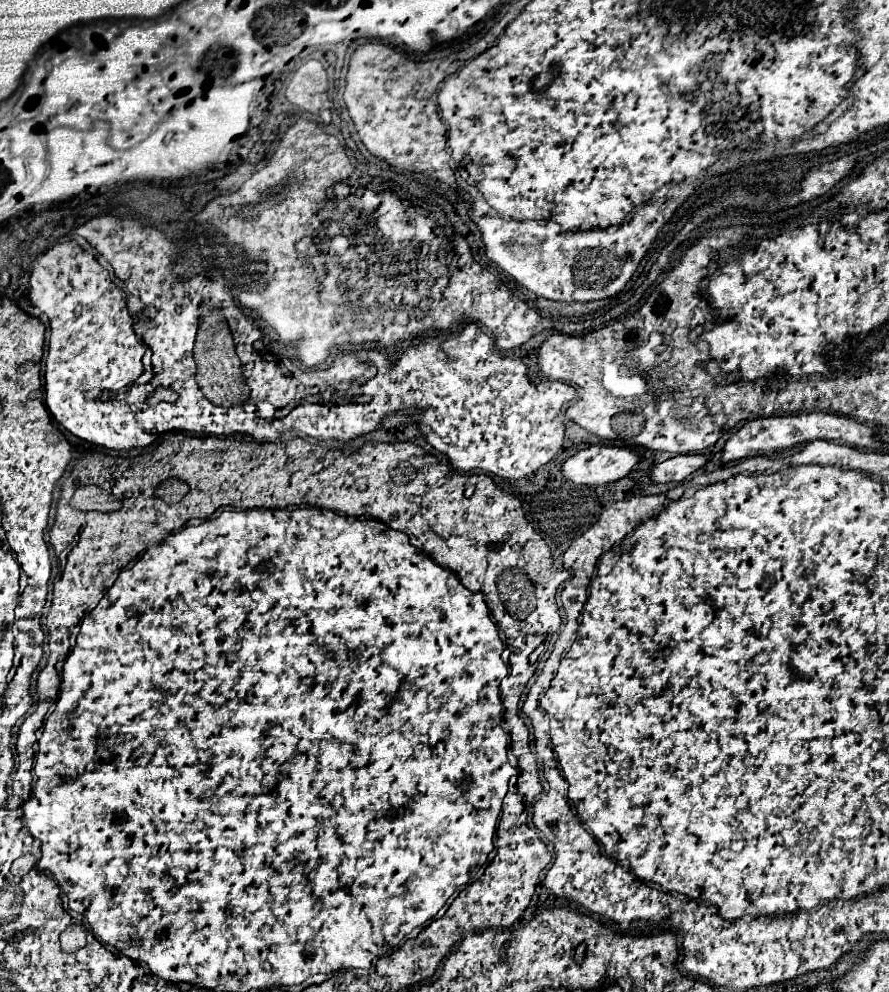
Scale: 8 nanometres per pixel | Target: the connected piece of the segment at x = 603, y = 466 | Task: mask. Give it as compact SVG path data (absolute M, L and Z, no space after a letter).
M589 446L563 464L563 474L575 484L609 484L625 478L639 456L629 448L617 446Z

